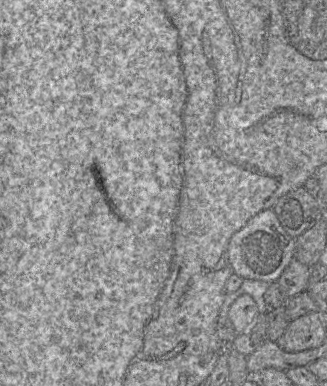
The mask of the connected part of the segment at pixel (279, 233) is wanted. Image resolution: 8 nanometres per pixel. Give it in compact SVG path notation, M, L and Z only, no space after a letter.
M273 209L259 212L230 239L228 257L233 274L244 280L261 280L275 283L295 257L295 240L282 228Z

